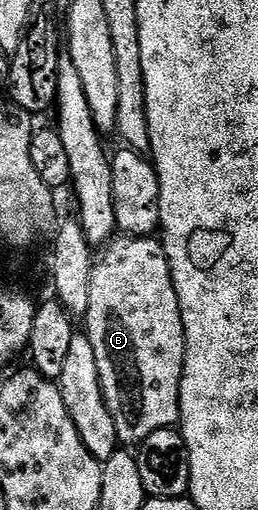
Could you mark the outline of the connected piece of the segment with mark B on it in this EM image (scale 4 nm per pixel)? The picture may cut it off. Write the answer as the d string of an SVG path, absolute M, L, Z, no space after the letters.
M121 235L116 238L104 250L105 253L96 258L91 271L91 303L87 307L87 315L83 318L83 325L86 325L87 335L91 339L91 347L95 347L95 361L99 363L99 373L103 395L107 407L111 411L111 419L115 419L115 431L118 442L125 447L140 446L149 435L160 429L172 429L181 420L181 408L179 407L179 391L181 390L181 376L185 366L185 328L181 318L181 308L179 307L179 295L173 286L171 279L171 267L169 266L169 256L165 254L165 246L160 240L153 237L130 237Z

